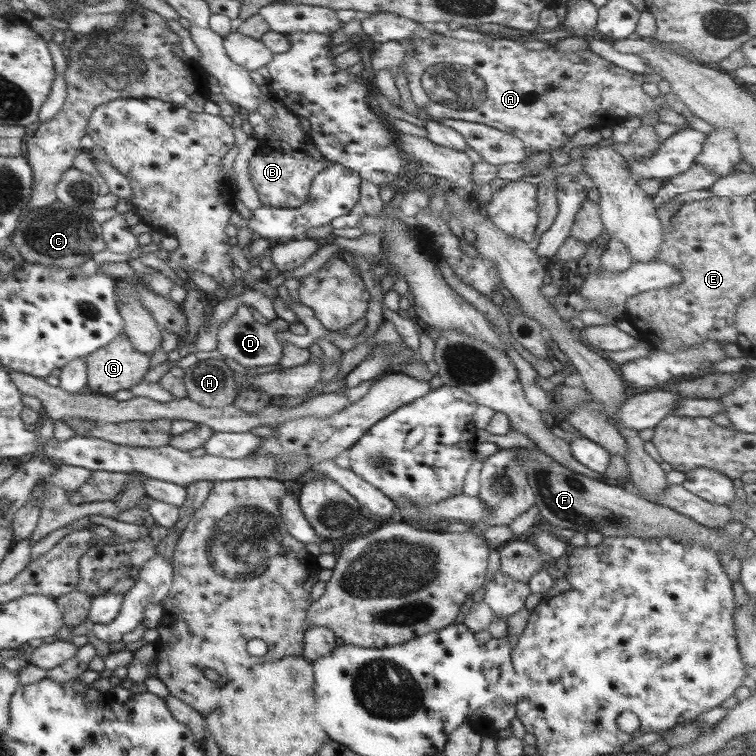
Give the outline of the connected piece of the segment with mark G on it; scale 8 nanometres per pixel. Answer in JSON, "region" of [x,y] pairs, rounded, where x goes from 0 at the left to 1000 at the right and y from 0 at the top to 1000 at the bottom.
{"region":[[[164,443],[152,444],[144,455],[130,460],[126,466],[111,471],[114,484],[112,517],[126,522],[147,524],[155,516],[168,516],[172,511],[188,504],[197,489],[197,470],[187,468],[173,458],[171,448]]]}

